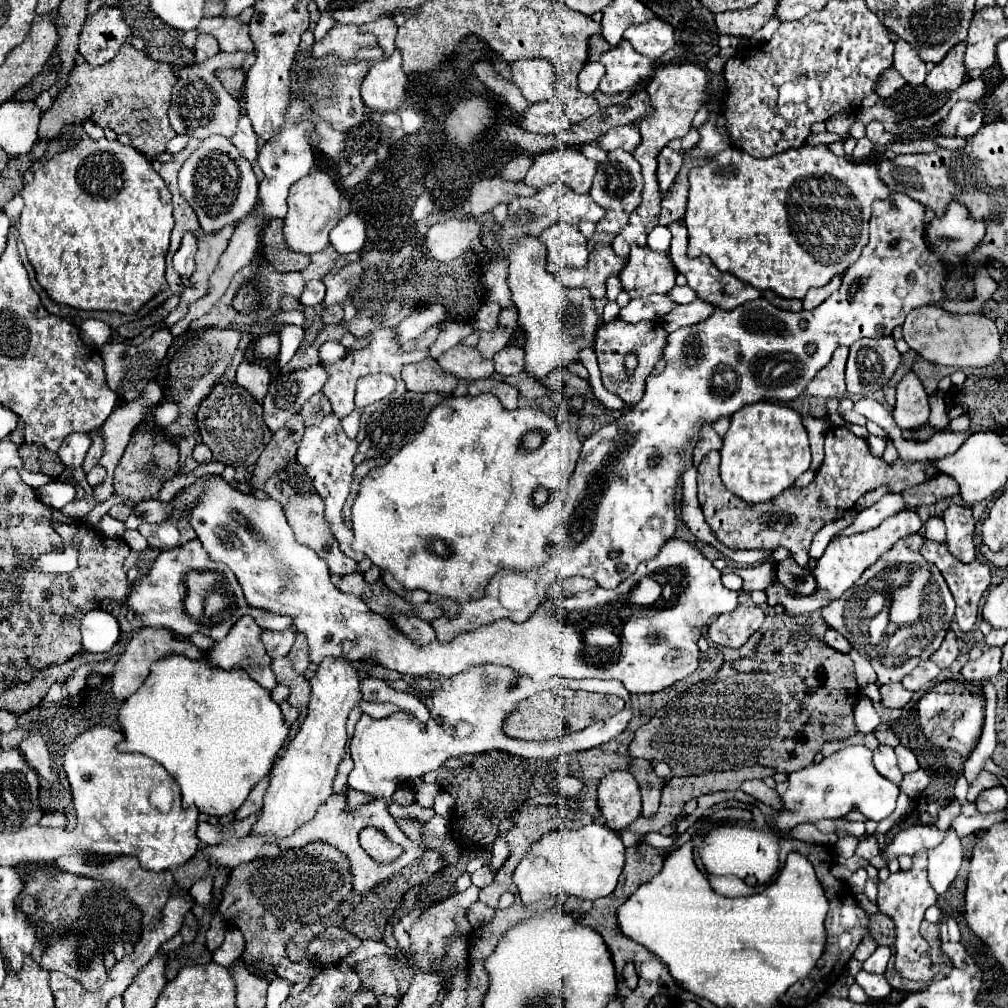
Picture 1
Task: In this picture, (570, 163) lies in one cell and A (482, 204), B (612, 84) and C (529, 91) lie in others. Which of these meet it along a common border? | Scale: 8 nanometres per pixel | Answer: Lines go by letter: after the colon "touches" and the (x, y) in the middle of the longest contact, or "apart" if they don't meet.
A: touches (529, 185)
B: apart
C: apart

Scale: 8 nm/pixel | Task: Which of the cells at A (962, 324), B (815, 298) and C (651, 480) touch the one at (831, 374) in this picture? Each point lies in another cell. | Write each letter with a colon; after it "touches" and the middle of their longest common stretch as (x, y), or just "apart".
A: apart
B: apart
C: touches (824, 365)

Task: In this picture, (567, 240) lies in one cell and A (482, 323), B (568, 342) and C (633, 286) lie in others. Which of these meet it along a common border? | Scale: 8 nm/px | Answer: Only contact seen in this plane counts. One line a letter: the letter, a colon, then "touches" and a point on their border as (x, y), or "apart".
A: apart
B: touches (545, 257)
C: apart

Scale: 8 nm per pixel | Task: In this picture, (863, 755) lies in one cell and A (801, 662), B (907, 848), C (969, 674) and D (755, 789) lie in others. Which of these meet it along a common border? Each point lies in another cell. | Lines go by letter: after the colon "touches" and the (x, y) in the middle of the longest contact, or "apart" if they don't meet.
A: touches (801, 768)
B: apart
C: apart
D: touches (780, 804)

